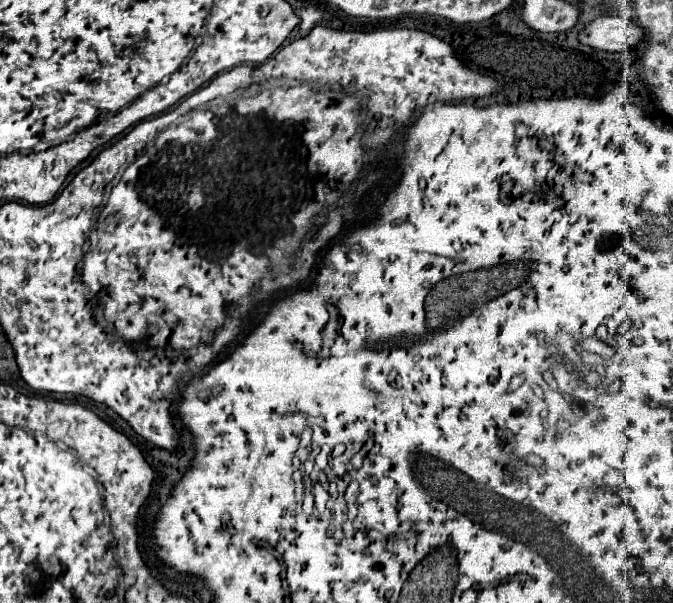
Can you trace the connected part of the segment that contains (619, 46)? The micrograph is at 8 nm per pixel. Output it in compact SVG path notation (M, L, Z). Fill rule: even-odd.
M600 16L580 32L582 44L606 52L620 52L634 48L640 44L642 38L644 32L636 28L636 22L622 16Z

